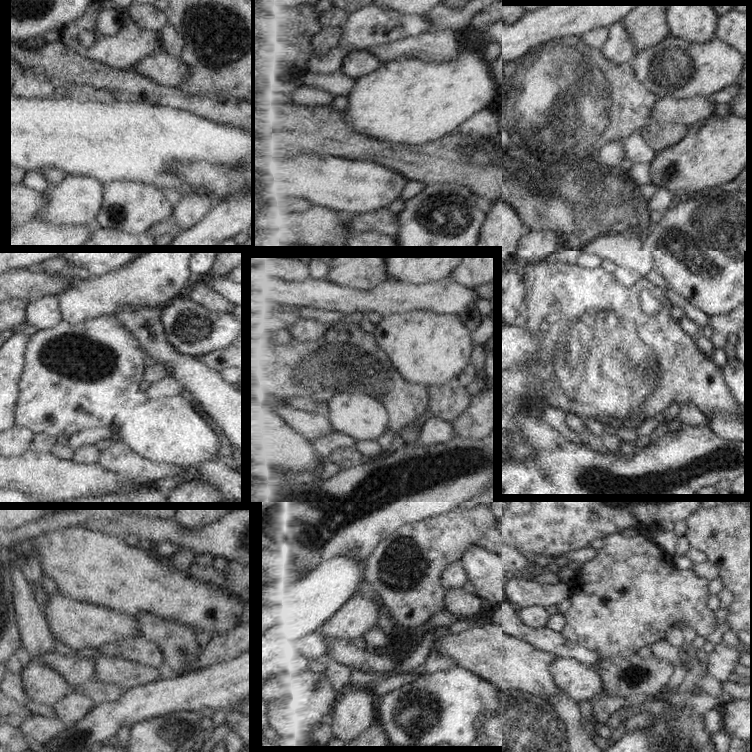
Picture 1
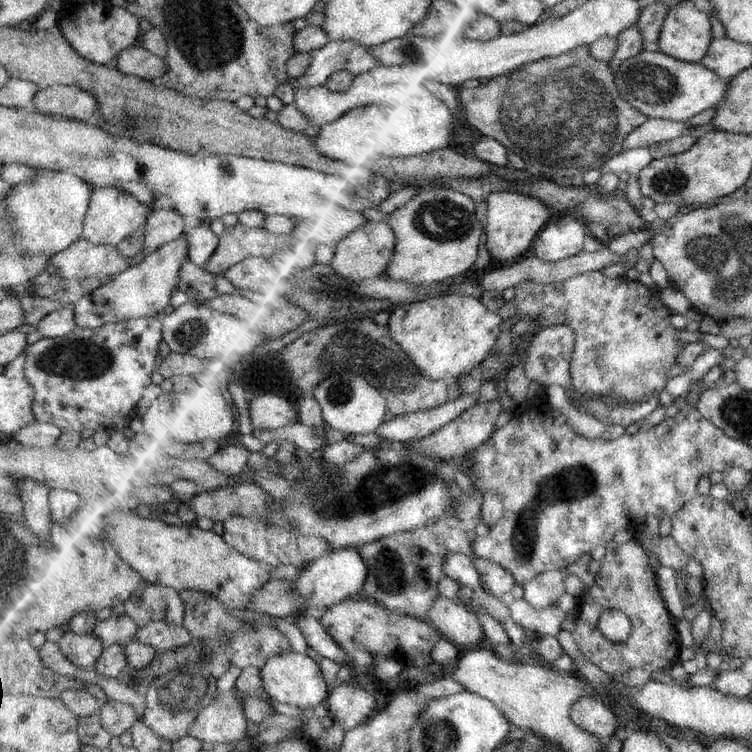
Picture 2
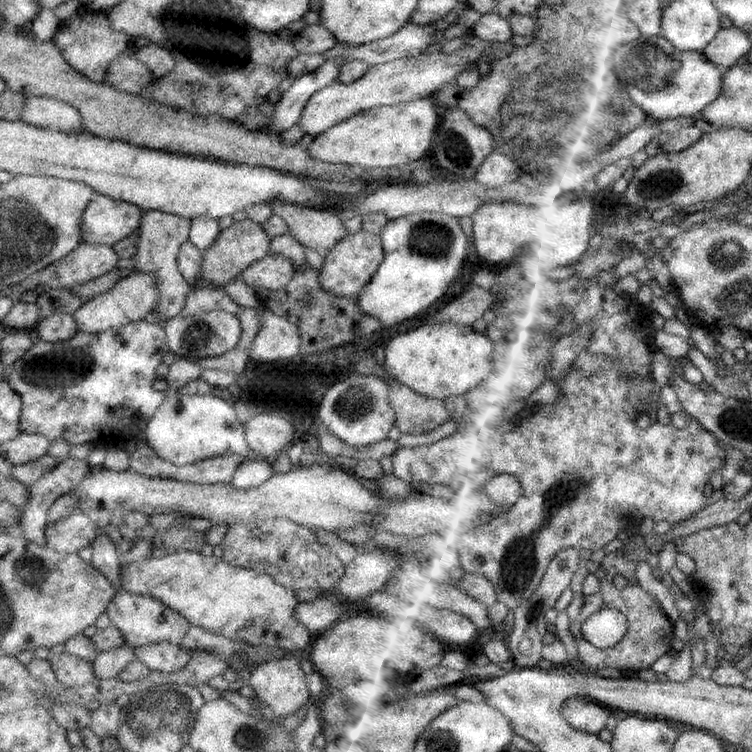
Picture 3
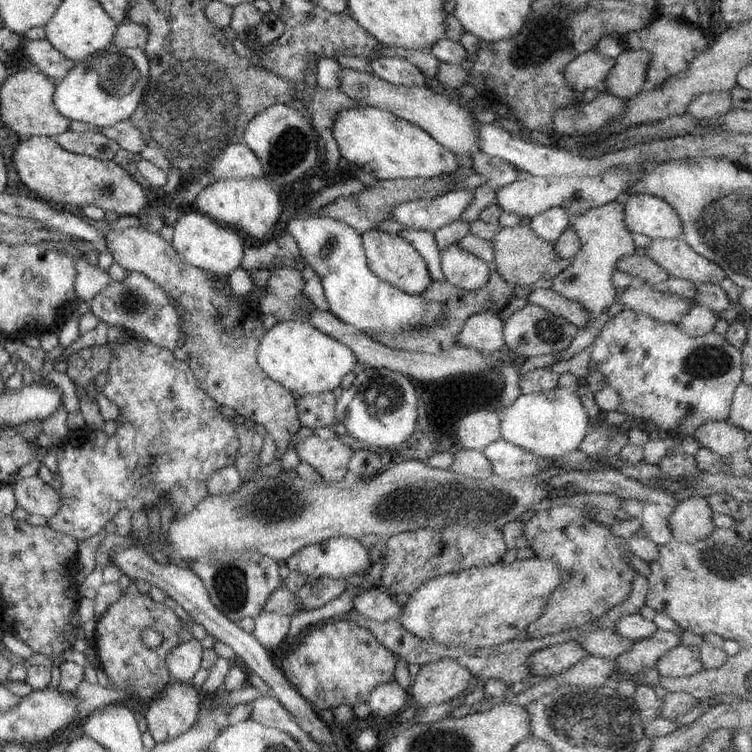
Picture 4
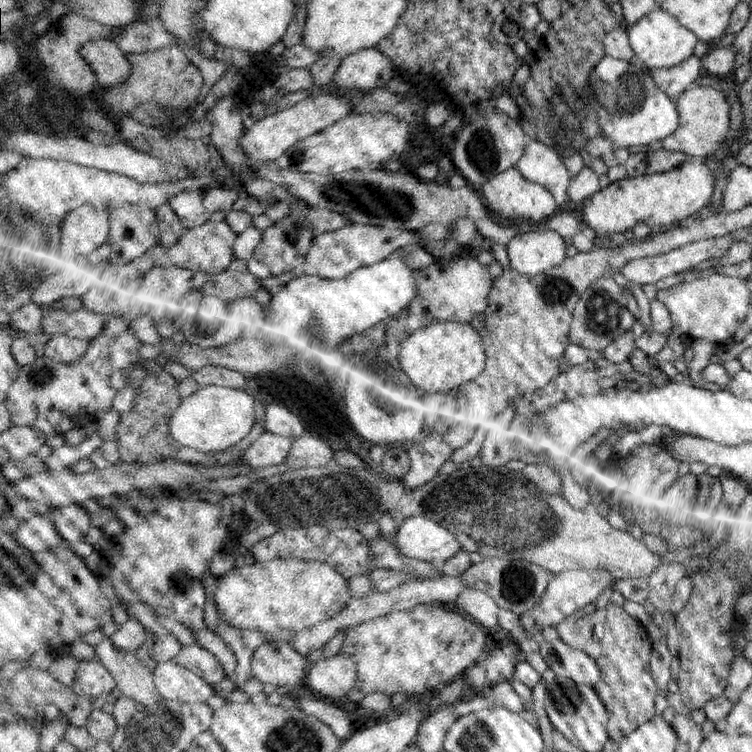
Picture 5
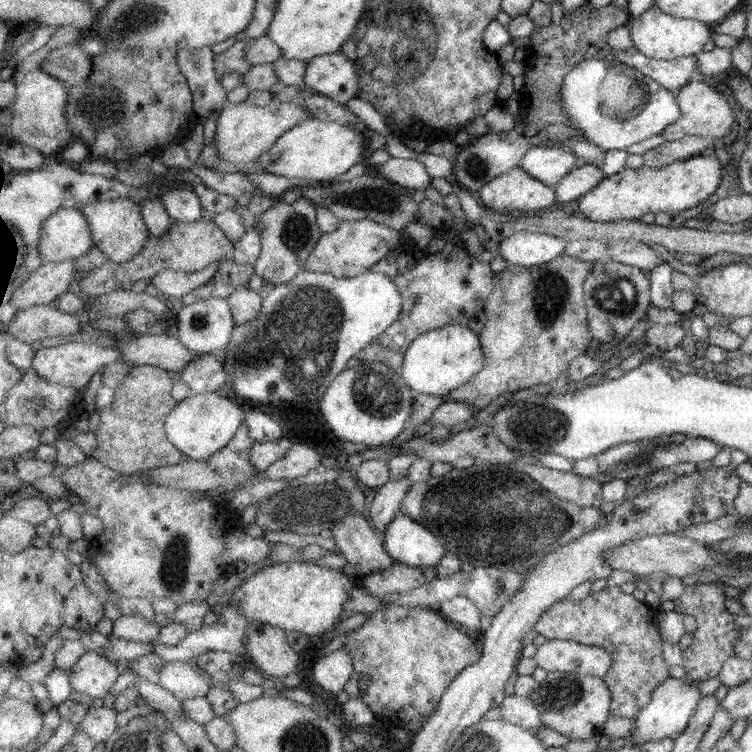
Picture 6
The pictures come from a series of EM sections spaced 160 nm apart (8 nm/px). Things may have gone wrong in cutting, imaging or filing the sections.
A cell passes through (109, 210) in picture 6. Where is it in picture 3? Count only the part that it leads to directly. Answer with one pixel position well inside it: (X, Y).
(161, 235)

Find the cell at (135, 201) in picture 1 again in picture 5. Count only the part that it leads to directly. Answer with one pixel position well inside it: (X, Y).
(87, 229)

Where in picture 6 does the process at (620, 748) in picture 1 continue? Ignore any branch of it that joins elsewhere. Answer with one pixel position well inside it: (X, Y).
(668, 716)

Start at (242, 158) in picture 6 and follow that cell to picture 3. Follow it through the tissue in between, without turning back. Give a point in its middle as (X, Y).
(408, 80)

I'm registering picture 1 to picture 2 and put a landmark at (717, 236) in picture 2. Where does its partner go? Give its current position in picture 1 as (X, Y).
(702, 233)

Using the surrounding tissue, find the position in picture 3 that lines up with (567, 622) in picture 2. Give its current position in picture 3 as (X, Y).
(558, 620)

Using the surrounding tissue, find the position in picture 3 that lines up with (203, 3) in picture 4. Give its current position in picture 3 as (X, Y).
(550, 14)

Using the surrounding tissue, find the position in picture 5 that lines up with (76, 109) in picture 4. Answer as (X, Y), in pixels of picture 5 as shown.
(667, 120)

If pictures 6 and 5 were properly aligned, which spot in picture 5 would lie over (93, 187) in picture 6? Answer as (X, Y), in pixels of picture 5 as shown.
(98, 185)

